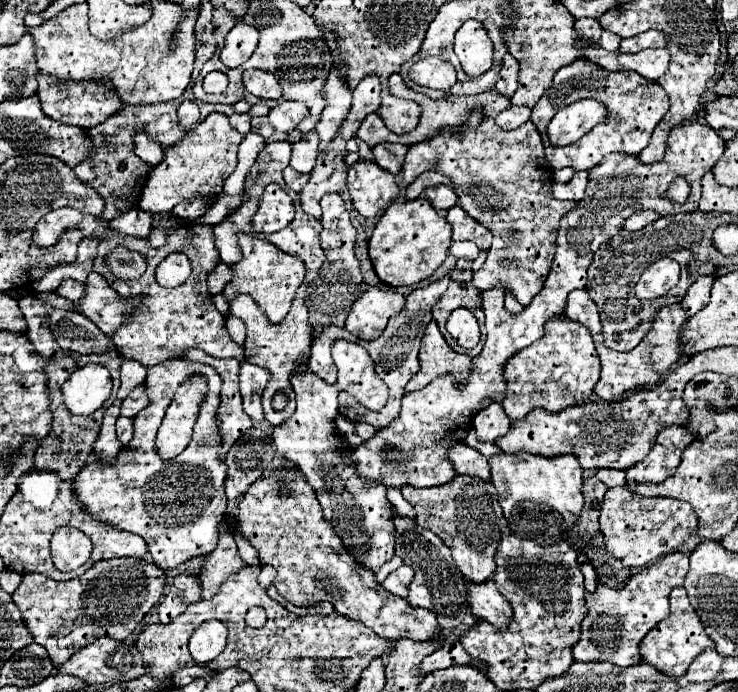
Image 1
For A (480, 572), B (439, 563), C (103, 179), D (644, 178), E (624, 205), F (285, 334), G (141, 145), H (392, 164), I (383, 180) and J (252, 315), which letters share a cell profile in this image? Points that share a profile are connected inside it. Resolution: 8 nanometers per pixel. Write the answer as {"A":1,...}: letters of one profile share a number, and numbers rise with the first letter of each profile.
{"A":1,"B":2,"C":3,"D":4,"E":4,"F":5,"G":6,"H":7,"I":8,"J":5}

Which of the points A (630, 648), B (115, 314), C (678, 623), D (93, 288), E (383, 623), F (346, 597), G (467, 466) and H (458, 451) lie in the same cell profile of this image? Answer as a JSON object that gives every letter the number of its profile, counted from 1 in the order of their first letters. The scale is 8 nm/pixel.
{"A":1,"B":2,"C":3,"D":2,"E":4,"F":4,"G":5,"H":5}

